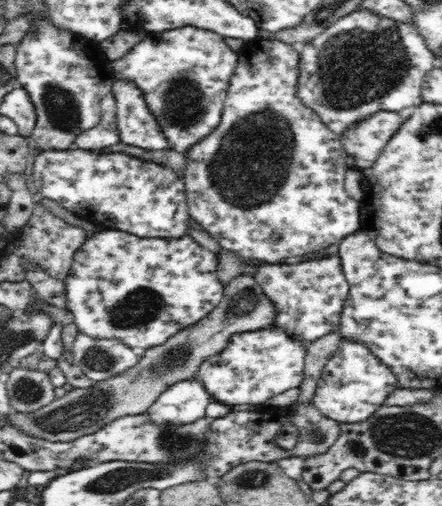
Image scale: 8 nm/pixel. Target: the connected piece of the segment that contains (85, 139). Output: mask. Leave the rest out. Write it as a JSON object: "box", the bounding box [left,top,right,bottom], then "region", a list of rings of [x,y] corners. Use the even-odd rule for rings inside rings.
{"box":[70,93,120,151],"region":[[[111,93],[101,101],[101,109],[100,122],[94,128],[85,130],[76,136],[70,148],[93,151],[120,142],[116,120],[116,102]]]}

